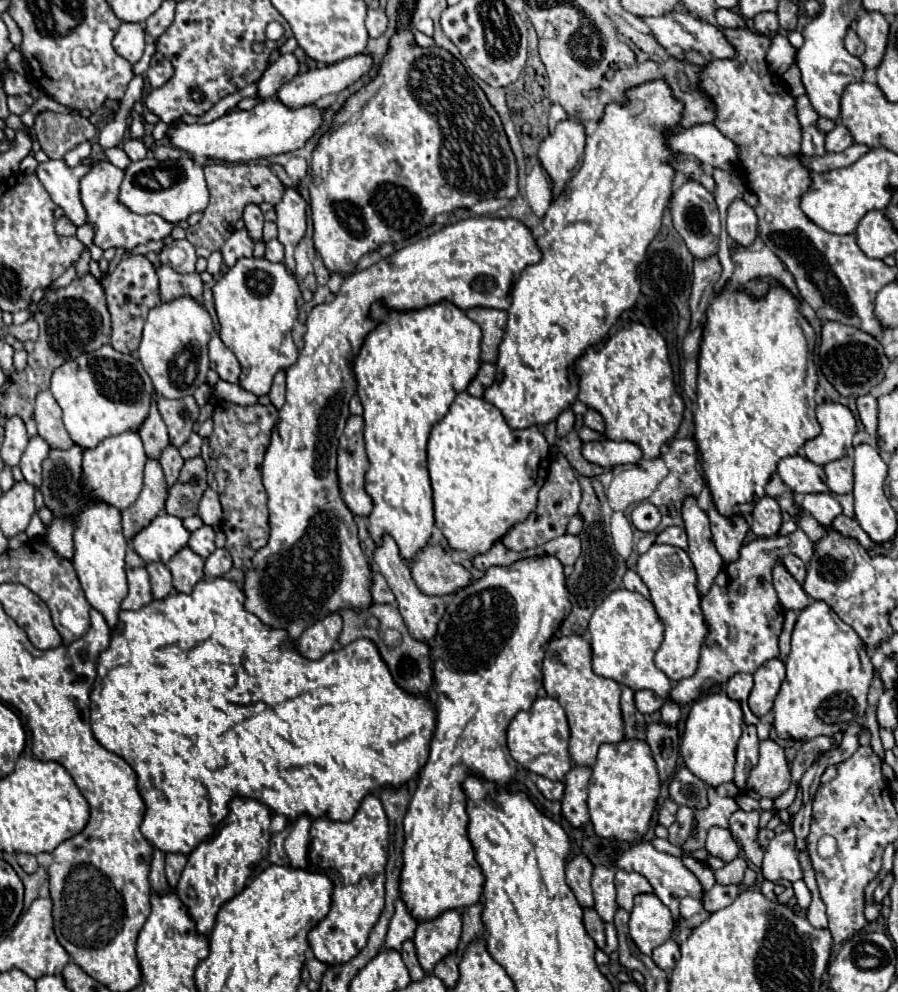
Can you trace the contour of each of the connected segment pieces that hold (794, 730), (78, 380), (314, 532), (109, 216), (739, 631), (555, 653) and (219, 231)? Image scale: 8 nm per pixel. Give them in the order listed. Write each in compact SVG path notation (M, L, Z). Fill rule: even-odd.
M811 602L805 610L799 612L793 636L791 636L791 652L787 656L787 678L781 684L781 690L773 704L775 722L773 728L779 738L791 736L793 740L805 740L815 736L831 736L837 732L845 732L849 728L857 728L865 718L867 708L867 690L873 678L871 656L867 654L865 644L855 634L851 626L847 626L825 602Z
M111 344L67 360L51 376L51 394L63 410L63 424L71 440L81 448L95 448L105 438L139 430L149 416L153 390L143 364L131 354L113 350Z
M487 216L467 218L445 226L443 230L397 250L387 258L381 258L365 270L349 274L331 302L319 304L309 312L305 322L307 332L303 336L305 346L299 352L299 360L287 370L287 400L279 410L279 422L273 428L271 444L261 466L263 486L269 496L271 538L267 546L253 556L251 568L245 572L245 608L263 624L283 628L291 640L297 640L309 624L315 624L329 612L339 612L341 608L365 608L365 604L373 604L369 592L371 568L359 546L353 514L339 496L335 472L337 440L349 418L349 400L357 394L353 362L367 334L379 326L379 322L371 318L371 304L379 302L387 312L411 312L447 300L461 310L475 306L507 310L513 282L525 266L537 264L539 260L541 252L529 228L525 228L519 220Z
M95 162L91 166L91 172L81 178L81 200L87 210L87 220L95 230L93 244L97 244L101 250L107 248L123 248L127 254L133 252L135 246L147 244L151 240L161 240L171 234L173 222L163 220L159 214L133 214L125 204L119 200L119 190L121 190L121 180L123 180L123 170L113 166L111 162Z
M800 528L787 536L779 534L773 538L751 540L741 548L741 558L737 562L721 568L713 588L701 600L707 636L701 644L697 672L691 678L681 678L673 686L671 698L675 704L685 706L695 702L705 694L705 684L709 684L709 680L723 684L737 672L753 674L763 662L779 656L777 640L783 628L785 610L781 608L773 588L773 566L787 554L798 556L804 563L811 561L813 543Z
M581 636L553 638L547 644L543 660L543 686L549 696L555 696L567 714L571 740L569 756L573 764L591 768L601 744L617 744L625 738L621 716L621 686L609 678L601 678L591 670L591 646Z
M207 164L205 180L211 194L209 206L205 208L203 218L195 226L187 228L187 240L195 246L197 256L203 258L209 258L211 252L221 250L221 244L225 242L225 232L231 232L231 228L243 216L247 204L269 202L271 206L277 206L285 192L283 182L269 170L269 166L261 164Z

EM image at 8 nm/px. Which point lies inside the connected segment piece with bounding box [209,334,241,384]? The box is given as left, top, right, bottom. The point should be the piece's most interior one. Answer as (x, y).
(223, 361)

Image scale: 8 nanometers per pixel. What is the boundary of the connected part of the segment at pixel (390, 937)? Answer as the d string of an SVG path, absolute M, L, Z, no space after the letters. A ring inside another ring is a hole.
M397 900L395 914L389 922L389 930L387 930L387 938L385 938L385 950L401 952L401 944L415 936L415 928L417 928L417 922L413 920L413 916L409 916L409 910L405 908L405 904L401 904L401 900Z

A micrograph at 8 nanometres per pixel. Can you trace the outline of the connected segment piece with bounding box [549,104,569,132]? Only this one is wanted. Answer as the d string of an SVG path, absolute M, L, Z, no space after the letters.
M553 104L551 106L551 112L549 112L549 132L555 130L555 126L561 122L561 120L567 120L569 114L561 108L561 104Z

